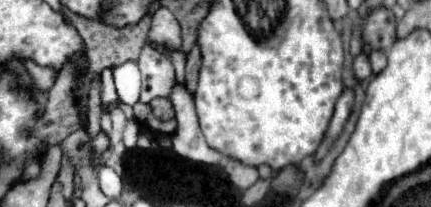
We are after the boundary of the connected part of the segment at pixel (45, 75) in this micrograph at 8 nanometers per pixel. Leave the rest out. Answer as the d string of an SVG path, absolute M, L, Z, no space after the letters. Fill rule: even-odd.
M25 61L23 65L25 65L25 69L29 71L31 83L33 83L33 87L35 87L37 91L49 91L49 89L51 89L51 85L53 85L55 79L57 79L57 73L55 73L53 69L49 69L49 67L39 67L39 65L35 65L33 61Z

